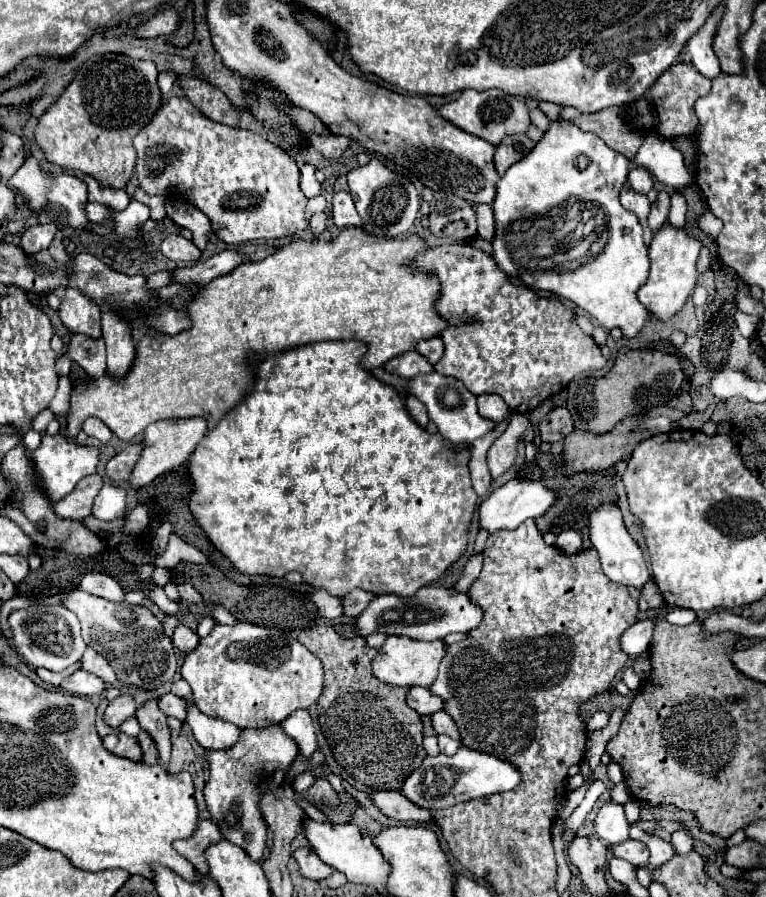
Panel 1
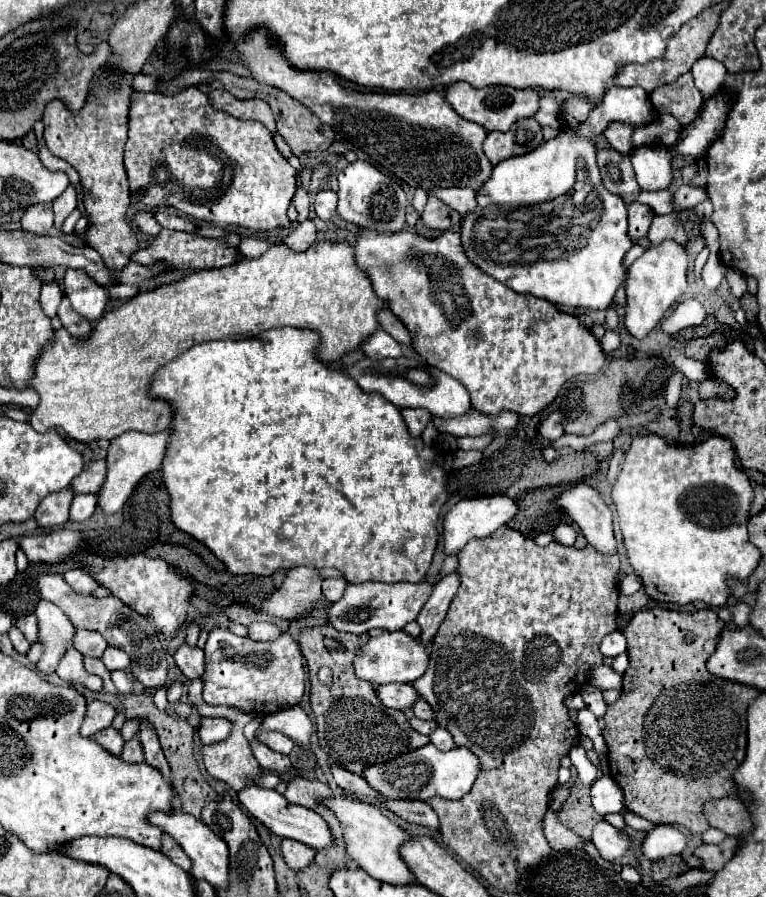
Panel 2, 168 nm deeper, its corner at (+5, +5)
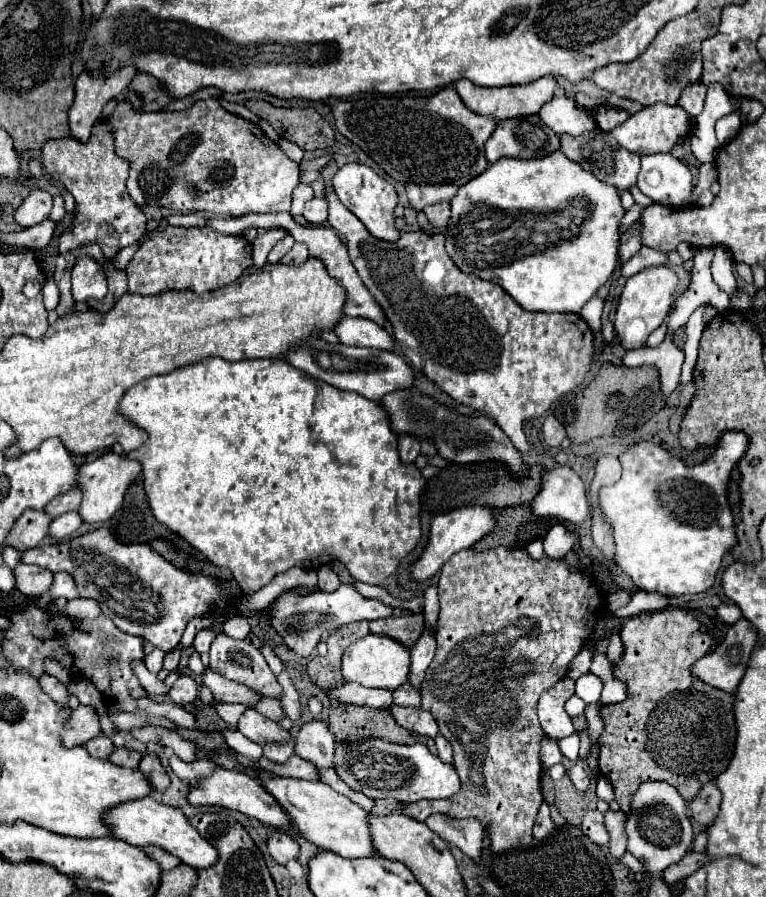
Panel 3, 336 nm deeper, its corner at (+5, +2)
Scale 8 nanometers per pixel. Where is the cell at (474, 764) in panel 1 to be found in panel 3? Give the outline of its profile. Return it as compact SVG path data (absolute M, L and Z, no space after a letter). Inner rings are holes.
M377 738L365 740L361 744L337 744L335 772L349 788L359 790L369 798L395 798L401 802L417 802L421 798L447 800L461 788L455 766L431 754L427 746L397 746L391 742L381 742Z

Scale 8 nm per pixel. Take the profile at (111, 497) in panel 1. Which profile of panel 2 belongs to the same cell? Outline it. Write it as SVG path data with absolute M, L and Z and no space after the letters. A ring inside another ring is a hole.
M77 495L71 503L69 521L85 521L93 515L97 507L97 495Z

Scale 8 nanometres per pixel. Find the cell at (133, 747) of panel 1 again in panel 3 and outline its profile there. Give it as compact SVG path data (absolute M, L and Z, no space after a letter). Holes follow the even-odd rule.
M99 734L97 738L93 738L89 744L85 744L87 752L93 756L93 758L107 758L111 752L113 752L113 742L107 734Z

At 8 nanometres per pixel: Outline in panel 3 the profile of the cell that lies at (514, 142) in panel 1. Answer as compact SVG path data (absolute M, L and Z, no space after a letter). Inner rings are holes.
M521 116L497 122L495 132L485 142L489 164L499 158L541 158L559 150L559 134L553 134L541 118Z

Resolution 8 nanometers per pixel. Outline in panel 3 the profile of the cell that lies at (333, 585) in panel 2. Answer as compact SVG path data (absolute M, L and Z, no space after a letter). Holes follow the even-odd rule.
M321 566L319 568L319 590L323 590L323 592L335 592L339 586L341 586L339 576L329 566Z

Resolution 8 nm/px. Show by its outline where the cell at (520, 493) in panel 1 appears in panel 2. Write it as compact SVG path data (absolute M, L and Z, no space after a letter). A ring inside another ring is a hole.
M493 495L493 497L477 497L477 499L463 499L457 505L449 509L449 513L443 519L443 553L455 555L459 553L469 539L475 537L489 537L495 533L501 525L505 525L513 515L517 513L517 503L505 495Z

